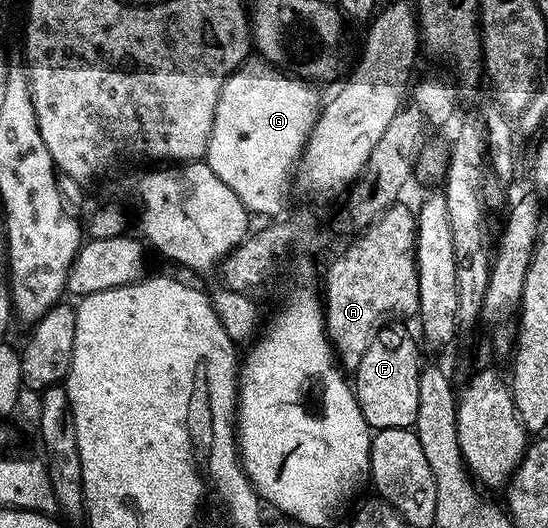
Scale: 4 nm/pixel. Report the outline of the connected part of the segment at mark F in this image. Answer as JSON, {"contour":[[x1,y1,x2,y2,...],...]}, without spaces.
{"contour":[[387,323,372,337,361,355,361,363,353,370,353,388,355,398,365,415,365,423,372,431,380,429,409,429,417,419,417,379,421,368,419,361,420,346,411,338,403,323]]}

